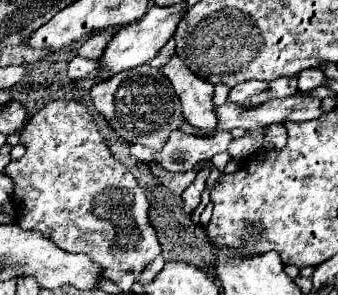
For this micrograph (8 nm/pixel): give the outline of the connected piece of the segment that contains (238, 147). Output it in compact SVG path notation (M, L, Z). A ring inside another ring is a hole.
M257 128L257 130L247 130L245 136L233 140L227 148L227 152L231 154L231 158L239 158L239 160L245 160L247 156L255 154L261 150L261 144L263 144L263 134L267 132L267 128Z

